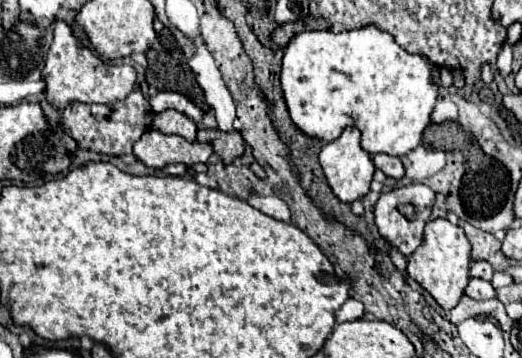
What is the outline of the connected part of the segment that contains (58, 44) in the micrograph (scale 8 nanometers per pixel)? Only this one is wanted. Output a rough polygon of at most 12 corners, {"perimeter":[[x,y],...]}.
{"perimeter":[[54,20],[42,76],[56,108],[116,102],[136,70],[108,64]]}

